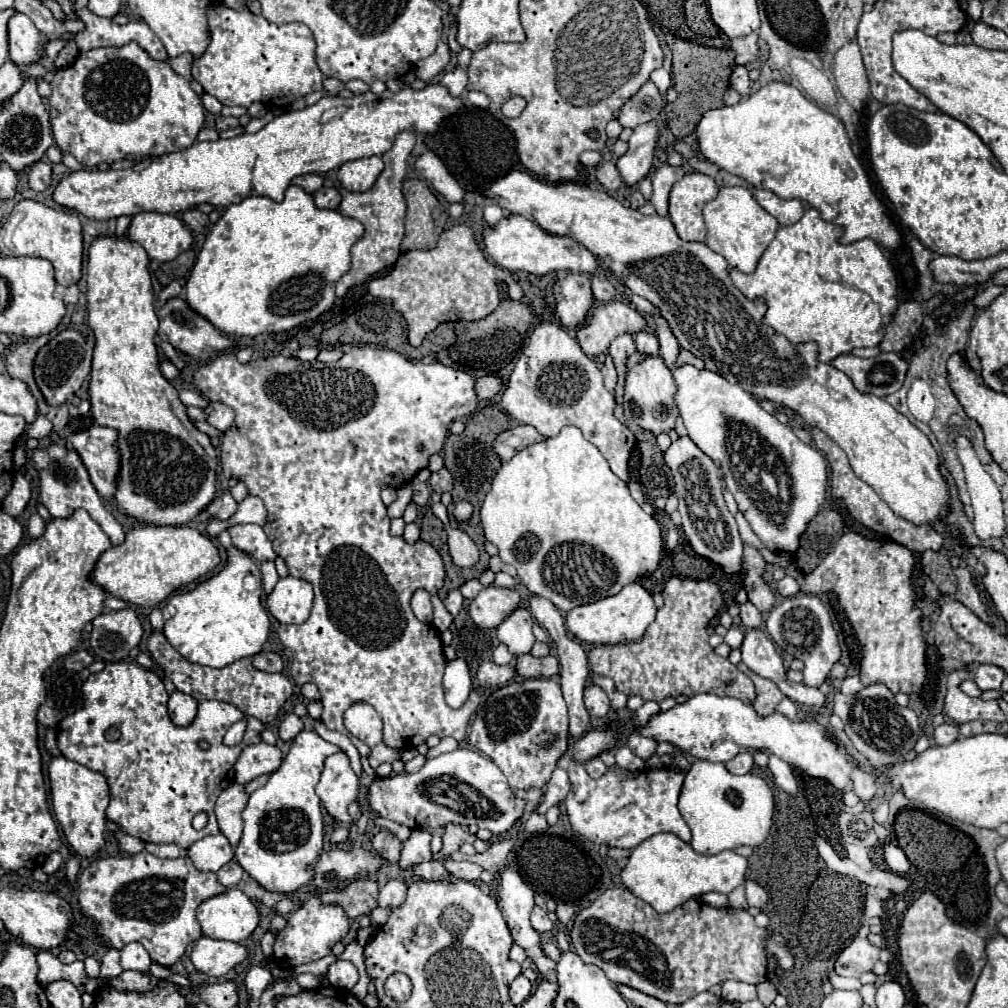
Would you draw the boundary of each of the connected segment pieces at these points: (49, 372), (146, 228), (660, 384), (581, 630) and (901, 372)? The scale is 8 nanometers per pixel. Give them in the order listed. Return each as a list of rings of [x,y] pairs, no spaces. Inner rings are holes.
[[[67,328],[63,332],[59,332],[51,342],[47,342],[35,358],[33,364],[33,372],[35,372],[35,382],[43,394],[43,398],[51,404],[51,406],[59,406],[63,404],[71,394],[75,394],[83,380],[89,376],[91,372],[91,358],[93,358],[93,346],[73,328]]]
[[[139,212],[131,218],[127,238],[141,244],[149,260],[175,260],[193,244],[193,234],[185,222],[173,214]]]
[[[647,356],[641,364],[633,366],[627,372],[623,406],[631,408],[635,424],[639,424],[643,430],[649,430],[655,436],[659,436],[661,432],[669,434],[675,428],[675,420],[679,416],[679,410],[677,410],[677,404],[673,398],[675,392],[677,392],[677,384],[673,380],[671,370],[661,360],[661,356]]]
[[[627,584],[619,594],[601,598],[593,604],[577,606],[567,612],[567,628],[573,636],[589,644],[621,644],[639,640],[647,626],[655,620],[655,604],[651,594],[641,584]]]
[[[895,352],[879,354],[877,358],[857,358],[851,354],[837,356],[831,362],[837,370],[845,372],[857,390],[885,398],[903,386],[907,362]]]

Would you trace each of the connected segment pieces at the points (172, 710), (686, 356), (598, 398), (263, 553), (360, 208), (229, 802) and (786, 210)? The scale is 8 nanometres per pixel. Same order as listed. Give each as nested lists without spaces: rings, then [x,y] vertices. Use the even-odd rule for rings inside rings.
[[[173,692],[169,696],[169,718],[177,724],[177,726],[189,726],[197,714],[197,700],[191,698],[189,694],[183,692]]]
[[[679,350],[677,366],[685,366],[685,364],[691,364],[691,366],[697,366],[698,369],[704,369],[704,362],[701,362],[699,358],[695,358],[695,356],[687,350]]]
[[[557,320],[539,324],[531,334],[529,346],[523,350],[503,390],[501,406],[517,422],[535,426],[543,436],[557,436],[563,426],[577,426],[601,450],[611,470],[621,480],[629,480],[629,456],[635,446],[635,436],[613,416],[617,404],[603,386],[601,370],[581,352],[579,344]]]
[[[243,524],[243,526],[233,526],[229,528],[229,534],[233,538],[233,546],[239,550],[245,550],[251,558],[257,562],[265,560],[275,560],[277,554],[265,536],[263,528],[259,524]]]
[[[401,132],[389,152],[385,152],[381,158],[385,162],[383,172],[379,174],[377,182],[367,190],[367,192],[347,192],[341,190],[341,204],[339,212],[359,220],[365,226],[365,236],[351,248],[351,270],[337,282],[337,296],[343,296],[349,288],[365,282],[373,274],[389,268],[401,254],[401,238],[403,238],[403,222],[407,214],[407,204],[403,198],[403,178],[407,172],[407,158],[413,150],[415,144],[415,134],[411,132]]]
[[[233,782],[219,794],[219,798],[215,802],[215,816],[219,822],[219,830],[231,842],[233,848],[241,840],[241,830],[243,830],[241,812],[245,808],[247,800],[249,800],[249,794],[245,792],[245,788],[241,784]]]
[[[755,190],[755,198],[771,216],[777,218],[777,222],[781,226],[795,224],[805,212],[805,204],[801,200],[797,200],[797,198],[783,200],[771,190]]]

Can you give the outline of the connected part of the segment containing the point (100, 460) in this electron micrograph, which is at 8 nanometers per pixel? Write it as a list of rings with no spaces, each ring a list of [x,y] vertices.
[[[97,424],[85,432],[77,432],[71,438],[73,448],[91,476],[91,484],[105,500],[113,500],[115,476],[119,472],[119,452],[115,448],[115,440],[117,432],[113,428],[103,428]]]

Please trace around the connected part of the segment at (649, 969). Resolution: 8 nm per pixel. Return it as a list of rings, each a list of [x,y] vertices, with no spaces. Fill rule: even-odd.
[[[629,888],[605,890],[591,906],[581,910],[571,928],[571,942],[581,960],[599,966],[611,982],[631,986],[643,994],[673,1004],[687,1002],[695,994],[705,992],[715,984],[723,984],[725,980],[741,980],[749,984],[763,982],[767,954],[773,954],[781,968],[793,968],[793,956],[783,936],[759,928],[747,910],[713,908],[705,902],[689,900],[667,914],[659,914],[647,902],[633,896]]]

